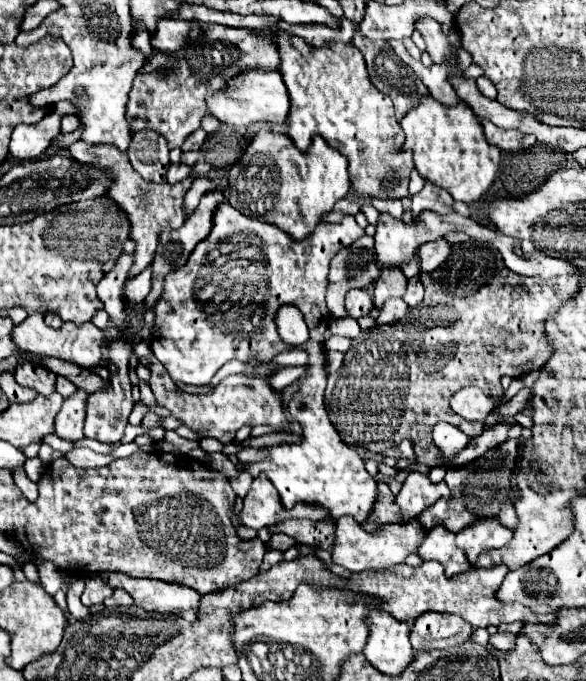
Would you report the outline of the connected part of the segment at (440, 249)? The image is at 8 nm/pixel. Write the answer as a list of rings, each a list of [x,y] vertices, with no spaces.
[[[438,239],[432,243],[424,243],[420,247],[420,269],[422,271],[434,271],[438,269],[450,255],[452,245],[446,239]]]

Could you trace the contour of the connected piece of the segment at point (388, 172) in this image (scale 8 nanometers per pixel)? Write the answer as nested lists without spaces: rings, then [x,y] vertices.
[[[270,25],[266,29],[254,29],[258,33],[276,33],[278,35],[278,51],[280,51],[280,67],[282,79],[290,93],[290,119],[288,119],[288,135],[294,145],[306,153],[312,137],[320,135],[330,147],[338,149],[348,159],[350,183],[352,189],[362,197],[378,197],[378,199],[402,199],[408,197],[408,181],[410,171],[414,169],[412,157],[402,153],[402,127],[394,117],[394,107],[388,95],[382,95],[366,73],[366,63],[362,53],[352,43],[326,43],[326,47],[310,47],[304,39],[288,35],[280,31],[278,25]]]

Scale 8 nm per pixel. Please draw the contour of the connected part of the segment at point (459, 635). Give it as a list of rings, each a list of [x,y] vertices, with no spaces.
[[[430,611],[414,621],[410,641],[416,651],[432,651],[432,649],[456,647],[468,641],[470,635],[472,627],[462,617]]]

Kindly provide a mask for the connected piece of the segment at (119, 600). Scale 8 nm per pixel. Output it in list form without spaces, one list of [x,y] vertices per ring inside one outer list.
[[[114,589],[112,597],[106,598],[103,603],[109,609],[113,609],[114,607],[132,607],[134,605],[132,597],[126,591],[122,591],[122,589]]]

